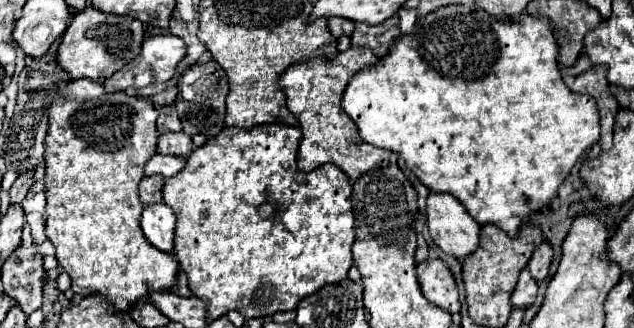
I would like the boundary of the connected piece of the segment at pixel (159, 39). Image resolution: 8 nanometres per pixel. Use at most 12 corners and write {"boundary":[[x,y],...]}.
{"boundary":[[172,34],[150,36],[124,70],[102,82],[120,92],[168,82],[186,56]]}

